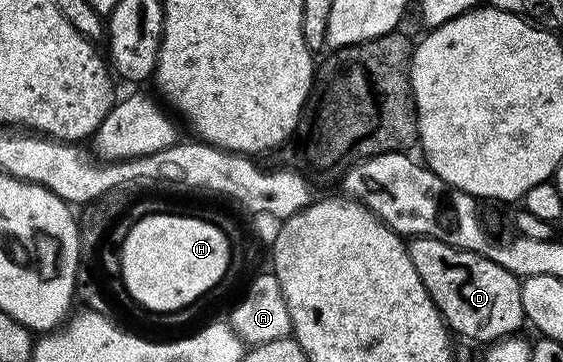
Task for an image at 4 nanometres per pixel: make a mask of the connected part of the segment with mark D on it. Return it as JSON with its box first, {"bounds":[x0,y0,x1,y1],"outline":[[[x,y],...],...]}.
{"bounds":[407,237,526,345],"outline":[[[413,237],[407,246],[419,281],[423,281],[431,301],[454,336],[462,335],[465,339],[478,339],[481,345],[490,345],[516,336],[520,327],[526,326],[521,279],[503,269],[503,265],[495,265],[495,261],[487,257],[452,247],[438,239]]]}

